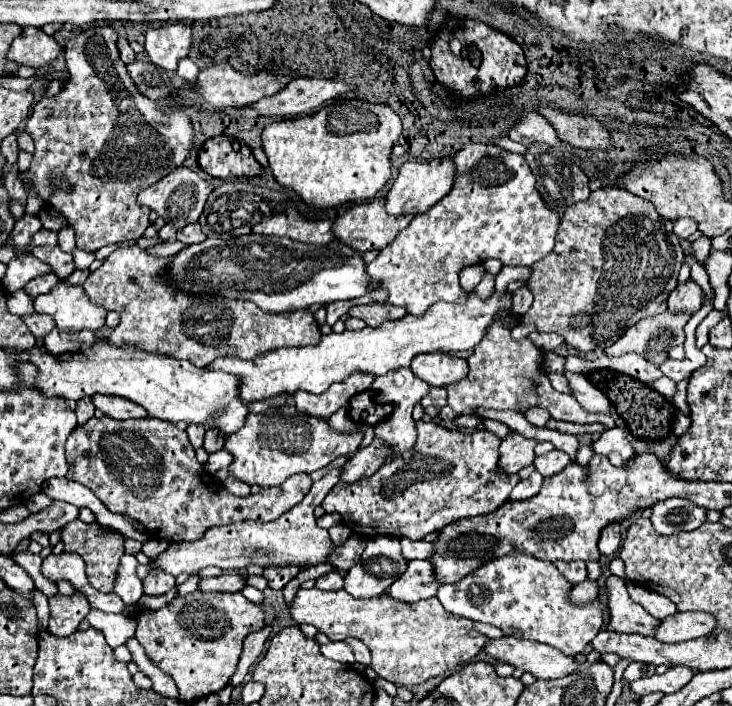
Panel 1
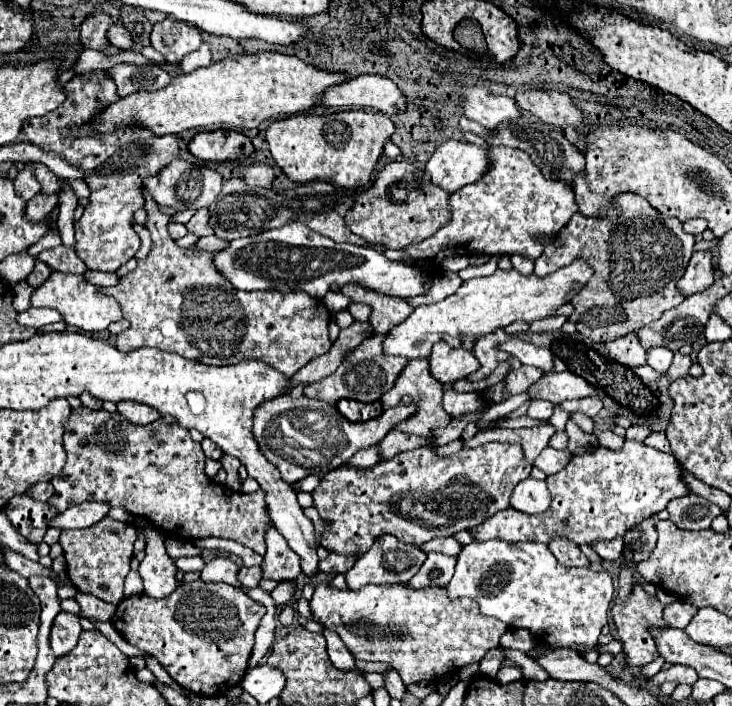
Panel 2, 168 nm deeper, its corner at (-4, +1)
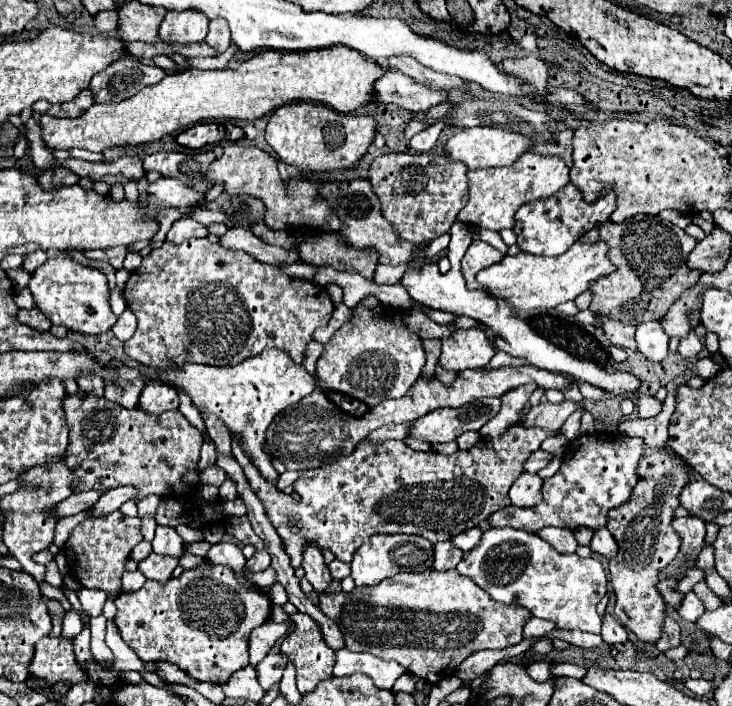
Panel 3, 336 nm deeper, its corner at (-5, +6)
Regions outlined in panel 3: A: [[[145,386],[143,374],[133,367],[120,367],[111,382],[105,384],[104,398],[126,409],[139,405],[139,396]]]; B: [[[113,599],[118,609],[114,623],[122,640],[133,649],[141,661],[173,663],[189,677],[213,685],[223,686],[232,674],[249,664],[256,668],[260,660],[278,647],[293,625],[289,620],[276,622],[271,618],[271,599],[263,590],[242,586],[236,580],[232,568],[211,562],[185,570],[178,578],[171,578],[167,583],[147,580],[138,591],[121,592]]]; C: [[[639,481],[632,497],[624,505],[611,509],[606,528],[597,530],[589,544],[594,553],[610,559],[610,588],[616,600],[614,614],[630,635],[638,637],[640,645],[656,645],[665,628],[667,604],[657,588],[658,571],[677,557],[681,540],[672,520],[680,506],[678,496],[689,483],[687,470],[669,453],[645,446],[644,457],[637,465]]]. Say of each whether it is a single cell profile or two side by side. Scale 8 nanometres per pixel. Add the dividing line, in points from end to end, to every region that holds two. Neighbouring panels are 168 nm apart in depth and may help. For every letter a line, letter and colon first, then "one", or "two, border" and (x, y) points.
A: one
B: two, border (271, 618), (259, 624), (249, 634), (249, 663)
C: two, border (607, 527), (617, 542), (618, 548), (617, 553), (610, 559)

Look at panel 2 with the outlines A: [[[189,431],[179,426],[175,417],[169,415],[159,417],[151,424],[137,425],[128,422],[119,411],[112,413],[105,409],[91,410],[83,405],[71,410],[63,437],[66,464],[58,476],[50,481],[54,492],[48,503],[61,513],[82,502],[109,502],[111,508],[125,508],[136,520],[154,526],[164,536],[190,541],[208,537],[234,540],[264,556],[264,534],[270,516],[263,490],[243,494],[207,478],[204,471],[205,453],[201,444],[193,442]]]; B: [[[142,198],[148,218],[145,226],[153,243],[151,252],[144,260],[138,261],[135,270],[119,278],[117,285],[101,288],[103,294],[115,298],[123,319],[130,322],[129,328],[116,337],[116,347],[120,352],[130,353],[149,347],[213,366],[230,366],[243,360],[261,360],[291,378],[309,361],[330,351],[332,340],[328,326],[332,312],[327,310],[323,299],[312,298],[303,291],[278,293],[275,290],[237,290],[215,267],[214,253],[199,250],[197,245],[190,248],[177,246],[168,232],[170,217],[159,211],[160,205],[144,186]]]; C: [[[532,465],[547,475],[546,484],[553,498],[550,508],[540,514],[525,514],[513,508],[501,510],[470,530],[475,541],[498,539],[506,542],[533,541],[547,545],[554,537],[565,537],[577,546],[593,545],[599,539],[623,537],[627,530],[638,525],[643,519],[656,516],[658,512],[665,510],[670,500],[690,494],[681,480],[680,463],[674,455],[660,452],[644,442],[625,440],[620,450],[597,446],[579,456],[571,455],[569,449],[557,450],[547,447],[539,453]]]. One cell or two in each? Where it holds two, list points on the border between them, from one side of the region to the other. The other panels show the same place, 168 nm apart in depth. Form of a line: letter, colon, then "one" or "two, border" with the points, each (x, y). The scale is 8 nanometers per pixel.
A: one
B: one
C: two, border (572, 455), (564, 467), (554, 474), (547, 475)

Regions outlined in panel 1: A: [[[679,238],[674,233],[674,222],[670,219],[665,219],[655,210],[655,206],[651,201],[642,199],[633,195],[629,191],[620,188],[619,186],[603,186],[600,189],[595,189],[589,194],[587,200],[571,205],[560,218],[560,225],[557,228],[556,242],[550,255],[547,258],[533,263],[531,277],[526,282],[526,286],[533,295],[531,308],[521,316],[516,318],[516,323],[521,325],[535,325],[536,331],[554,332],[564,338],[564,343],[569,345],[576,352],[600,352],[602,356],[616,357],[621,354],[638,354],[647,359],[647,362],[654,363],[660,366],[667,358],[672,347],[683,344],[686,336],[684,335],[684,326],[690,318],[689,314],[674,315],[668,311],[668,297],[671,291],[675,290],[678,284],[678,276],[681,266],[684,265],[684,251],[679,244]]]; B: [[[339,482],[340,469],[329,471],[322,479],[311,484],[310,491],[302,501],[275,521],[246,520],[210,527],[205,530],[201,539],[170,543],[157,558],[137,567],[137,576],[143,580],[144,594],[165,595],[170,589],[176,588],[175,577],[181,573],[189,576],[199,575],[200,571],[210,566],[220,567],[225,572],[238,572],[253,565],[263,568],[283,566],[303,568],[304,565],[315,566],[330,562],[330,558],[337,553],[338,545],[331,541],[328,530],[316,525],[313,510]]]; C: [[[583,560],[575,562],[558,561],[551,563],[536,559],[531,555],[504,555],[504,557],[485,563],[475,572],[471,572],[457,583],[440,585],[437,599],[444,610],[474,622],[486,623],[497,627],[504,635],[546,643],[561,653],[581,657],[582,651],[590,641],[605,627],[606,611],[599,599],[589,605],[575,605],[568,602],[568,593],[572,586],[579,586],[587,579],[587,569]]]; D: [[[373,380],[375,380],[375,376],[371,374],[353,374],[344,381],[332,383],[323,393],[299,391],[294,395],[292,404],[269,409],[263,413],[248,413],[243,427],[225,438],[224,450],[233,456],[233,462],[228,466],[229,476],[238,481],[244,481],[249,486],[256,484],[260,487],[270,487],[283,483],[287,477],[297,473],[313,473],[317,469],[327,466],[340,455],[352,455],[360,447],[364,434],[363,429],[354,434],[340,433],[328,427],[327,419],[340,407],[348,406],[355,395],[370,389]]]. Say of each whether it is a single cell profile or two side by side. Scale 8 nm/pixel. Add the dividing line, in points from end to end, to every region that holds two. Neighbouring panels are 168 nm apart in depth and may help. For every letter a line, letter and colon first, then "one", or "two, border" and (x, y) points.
A: two, border (667, 310), (665, 309), (659, 314), (640, 318), (629, 326), (618, 339), (599, 351)
B: two, border (174, 577), (162, 569), (153, 569), (143, 580)
C: two, border (554, 563), (558, 572), (572, 585)
D: two, border (292, 403), (298, 411), (326, 420)

